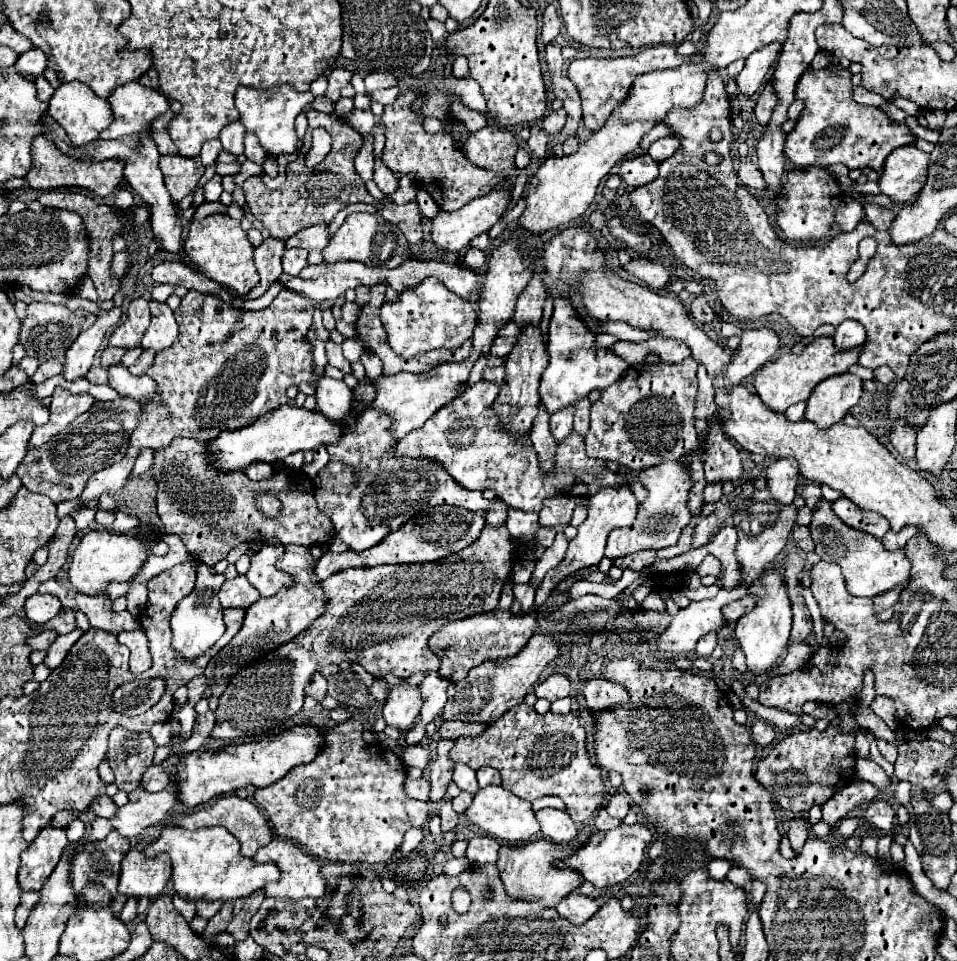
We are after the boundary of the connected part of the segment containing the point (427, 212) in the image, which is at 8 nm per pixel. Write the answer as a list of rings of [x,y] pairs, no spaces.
[[[419,191],[417,193],[417,203],[419,203],[419,211],[421,211],[421,217],[431,221],[431,217],[435,217],[435,213],[439,213],[439,207],[435,205],[435,201],[431,199],[429,193],[425,191]]]

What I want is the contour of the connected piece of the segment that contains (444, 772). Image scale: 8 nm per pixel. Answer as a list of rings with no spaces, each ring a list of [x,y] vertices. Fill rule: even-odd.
[[[440,739],[436,743],[437,759],[431,763],[431,801],[443,799],[449,783],[453,781],[453,761],[449,759],[449,751],[456,740]]]

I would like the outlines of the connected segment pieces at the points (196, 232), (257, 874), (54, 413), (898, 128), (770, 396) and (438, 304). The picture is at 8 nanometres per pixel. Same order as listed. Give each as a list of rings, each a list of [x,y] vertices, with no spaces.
[[[209,215],[203,221],[193,221],[189,225],[189,233],[185,239],[185,253],[187,257],[201,267],[203,275],[223,283],[231,285],[239,295],[247,295],[251,287],[259,283],[259,271],[253,261],[253,251],[255,247],[247,239],[247,233],[241,229],[241,223],[231,219],[229,215]]]
[[[165,827],[163,835],[145,849],[147,857],[155,857],[157,853],[169,853],[173,861],[173,885],[175,891],[191,901],[235,901],[239,897],[247,897],[259,889],[263,889],[271,881],[279,881],[279,867],[273,863],[257,863],[241,855],[241,845],[237,837],[233,837],[223,827],[205,827],[197,831],[187,831],[183,827]]]
[[[57,387],[55,393],[53,393],[53,401],[49,405],[51,419],[49,419],[47,425],[35,427],[29,445],[39,447],[39,445],[47,443],[61,429],[65,429],[75,417],[79,417],[81,413],[89,411],[93,403],[95,403],[95,399],[91,395],[87,395],[87,393],[85,395],[73,395],[73,393],[65,391],[63,387]]]
[[[825,67],[821,71],[807,69],[797,85],[795,97],[805,103],[795,129],[787,135],[785,155],[797,167],[843,163],[849,169],[871,167],[883,171],[883,163],[897,147],[915,143],[915,133],[905,123],[891,121],[877,107],[863,107],[851,99],[851,73],[841,67]]]
[[[829,337],[813,339],[813,343],[809,343],[801,355],[783,353],[777,359],[763,365],[753,377],[753,389],[767,407],[771,407],[775,413],[783,413],[789,405],[807,401],[813,387],[819,385],[823,379],[845,373],[849,369],[849,365],[857,363],[859,351],[861,351],[861,347],[851,349],[851,351],[835,351],[833,339],[829,339]]]
[[[425,279],[417,289],[405,291],[397,301],[381,307],[381,323],[387,331],[393,351],[401,357],[415,357],[433,349],[457,349],[473,337],[477,325],[477,311],[473,305],[451,293],[441,281]]]

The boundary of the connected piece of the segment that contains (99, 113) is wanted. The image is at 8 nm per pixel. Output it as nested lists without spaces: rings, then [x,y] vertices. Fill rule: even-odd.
[[[77,81],[61,83],[55,89],[55,93],[53,93],[51,101],[49,101],[47,113],[55,119],[55,123],[59,123],[65,129],[67,137],[71,139],[71,143],[75,147],[81,147],[81,145],[87,145],[87,143],[95,141],[95,139],[99,139],[99,133],[103,129],[107,129],[111,125],[111,121],[113,121],[109,103],[105,99],[97,97],[95,93],[91,93],[91,89],[87,85],[77,83]]]

